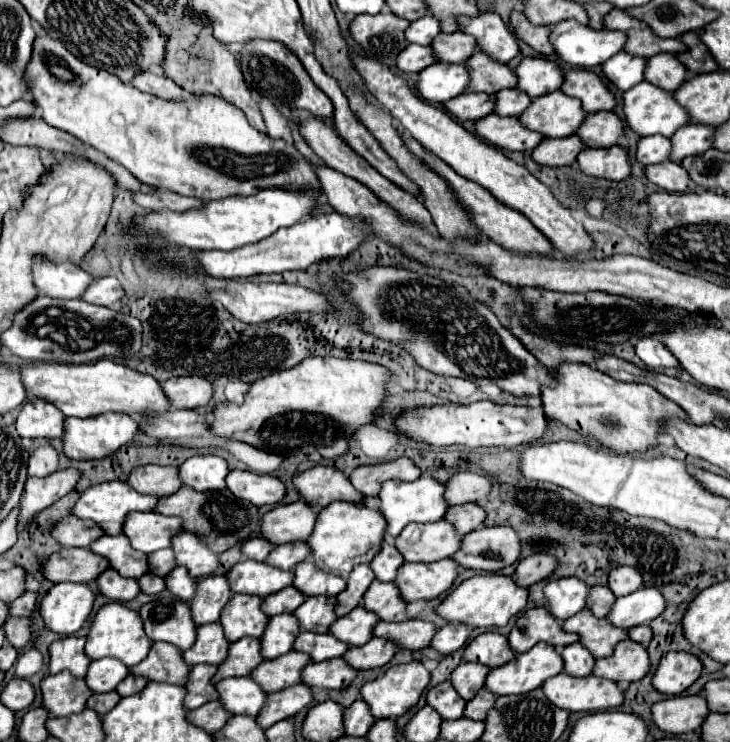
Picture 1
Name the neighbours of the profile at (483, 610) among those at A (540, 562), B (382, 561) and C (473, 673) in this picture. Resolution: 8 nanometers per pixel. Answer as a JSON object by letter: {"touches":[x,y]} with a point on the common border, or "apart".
{"A":{"touches":[518,583]},"B":"apart","C":"apart"}

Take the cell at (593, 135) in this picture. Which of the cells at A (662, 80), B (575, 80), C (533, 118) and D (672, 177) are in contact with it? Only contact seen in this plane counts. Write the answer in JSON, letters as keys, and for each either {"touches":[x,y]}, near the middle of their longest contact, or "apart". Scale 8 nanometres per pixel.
{"A":"apart","B":{"touches":[600,111]},"C":{"touches":[579,124]},"D":"apart"}

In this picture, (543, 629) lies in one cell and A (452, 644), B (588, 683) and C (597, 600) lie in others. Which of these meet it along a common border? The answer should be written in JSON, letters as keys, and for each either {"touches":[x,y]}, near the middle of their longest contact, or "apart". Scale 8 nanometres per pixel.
{"A":"apart","B":"apart","C":"apart"}

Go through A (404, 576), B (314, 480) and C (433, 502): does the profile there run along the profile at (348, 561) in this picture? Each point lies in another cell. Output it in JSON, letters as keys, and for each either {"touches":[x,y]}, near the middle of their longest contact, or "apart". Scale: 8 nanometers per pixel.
{"A":"apart","B":{"touches":[340,500]},"C":{"touches":[385,523]}}

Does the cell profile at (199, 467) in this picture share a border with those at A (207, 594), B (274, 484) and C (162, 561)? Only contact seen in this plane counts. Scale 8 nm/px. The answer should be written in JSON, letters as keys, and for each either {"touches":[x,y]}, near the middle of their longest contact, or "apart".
{"A":"apart","B":{"touches":[225,478]},"C":"apart"}

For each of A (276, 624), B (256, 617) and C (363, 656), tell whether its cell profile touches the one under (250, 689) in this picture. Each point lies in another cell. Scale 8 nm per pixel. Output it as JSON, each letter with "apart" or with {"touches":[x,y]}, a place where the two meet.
{"A":"apart","B":"apart","C":"apart"}

